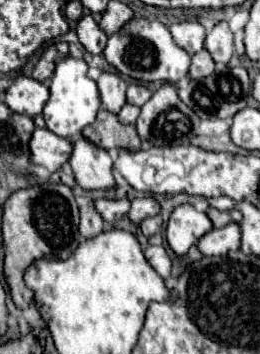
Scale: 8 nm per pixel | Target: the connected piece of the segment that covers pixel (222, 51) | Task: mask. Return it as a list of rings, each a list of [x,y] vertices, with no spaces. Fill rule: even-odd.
[[[219,21],[205,39],[205,49],[213,55],[215,63],[229,63],[233,55],[233,33],[225,21]]]

